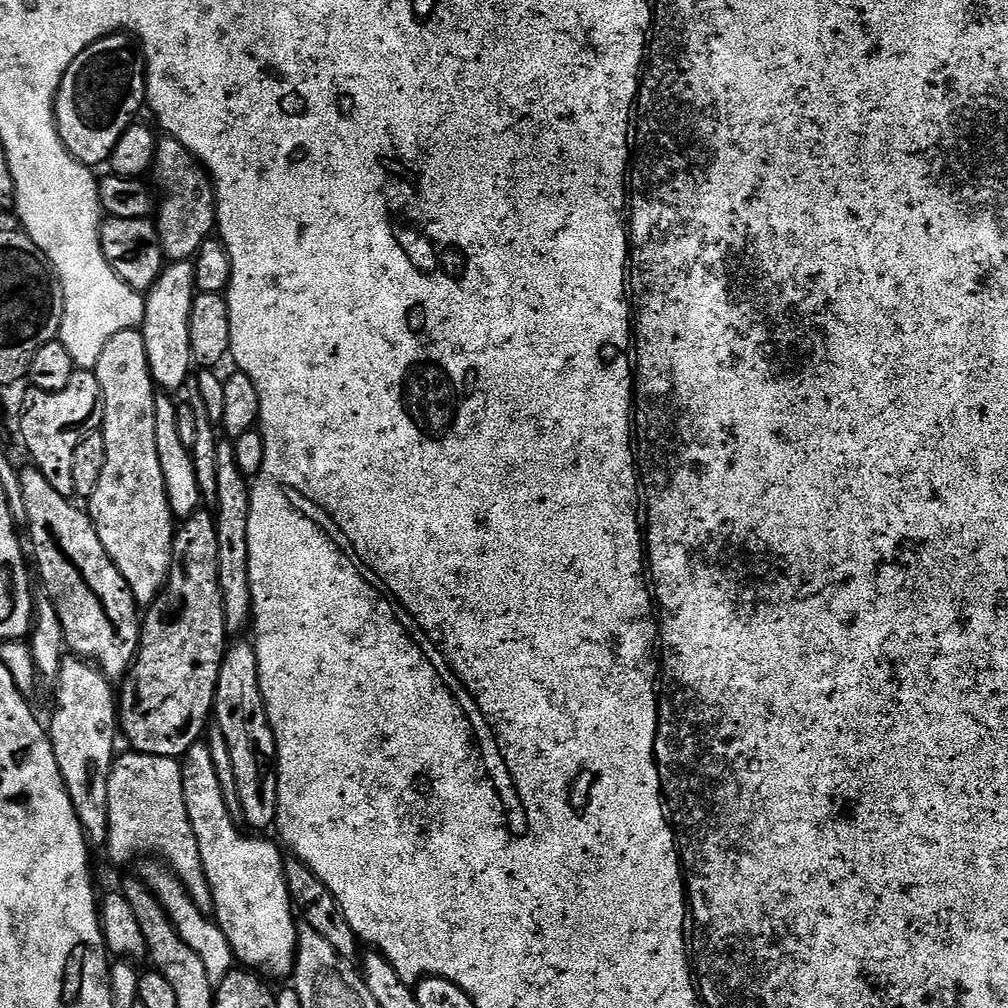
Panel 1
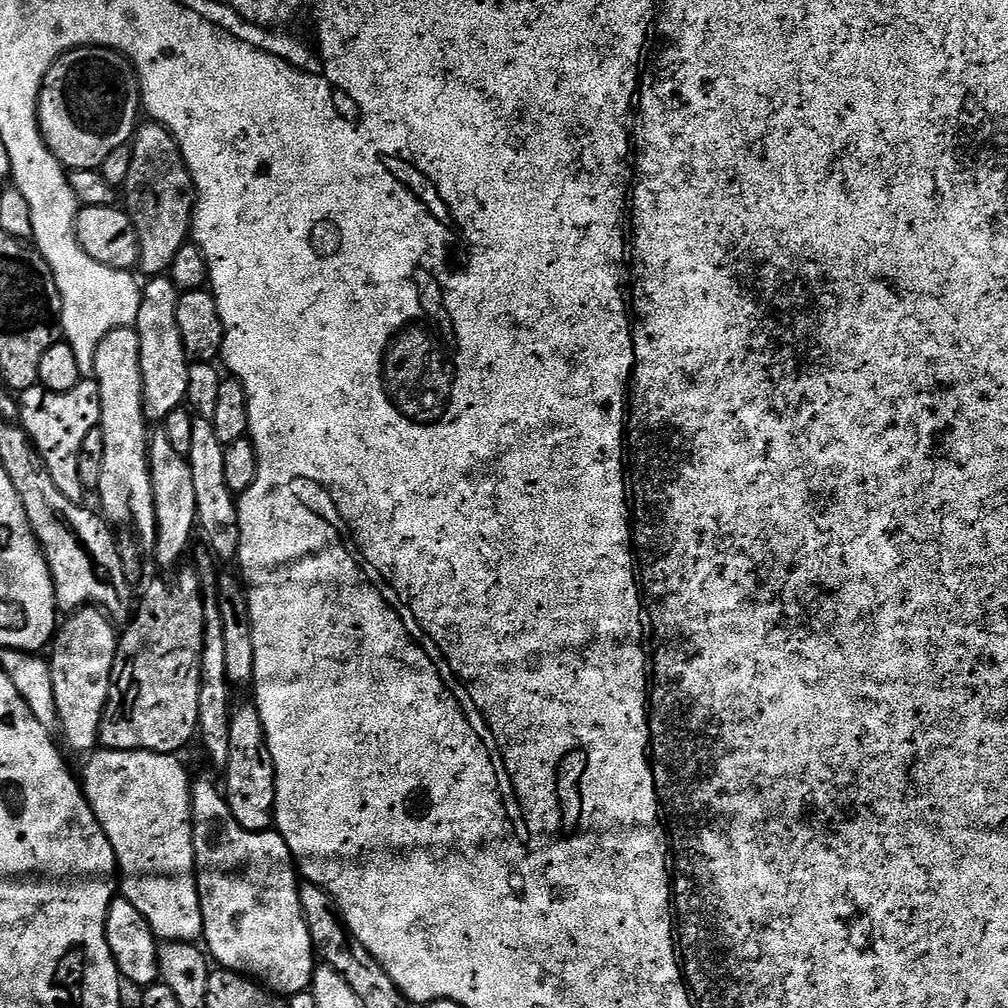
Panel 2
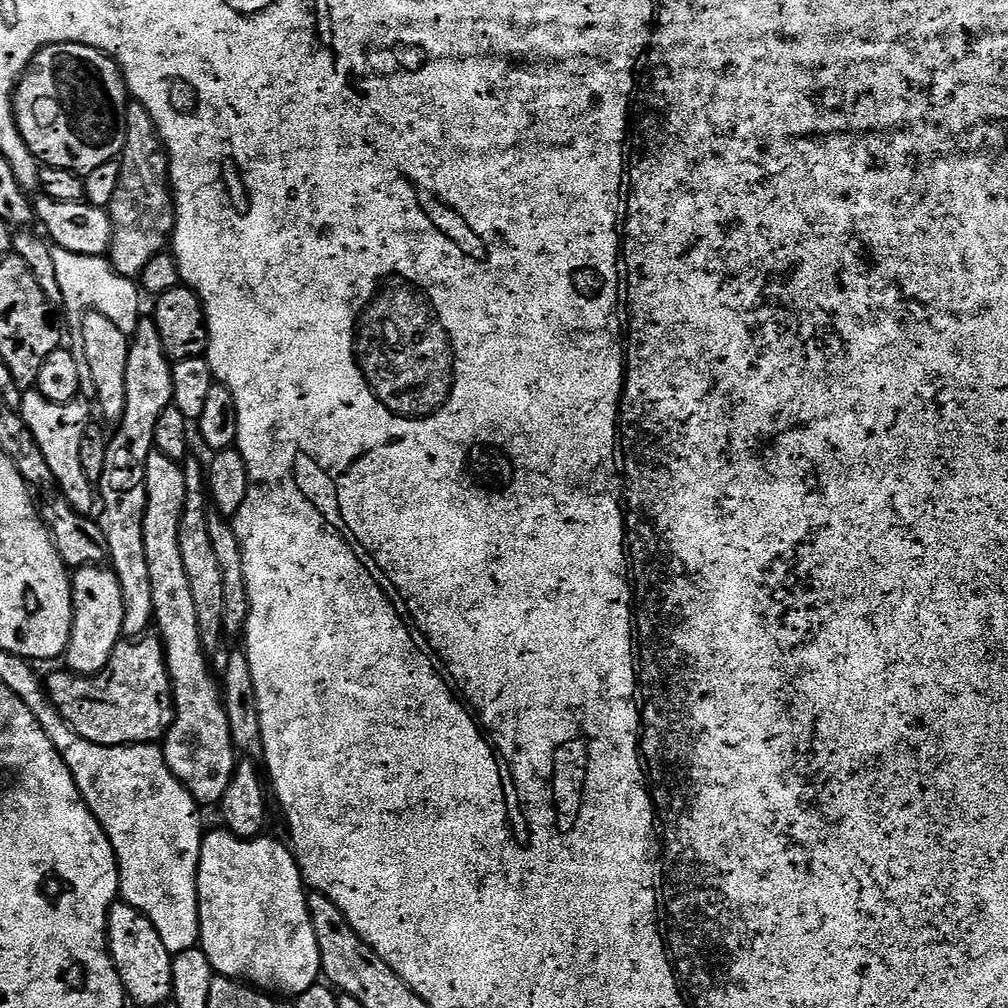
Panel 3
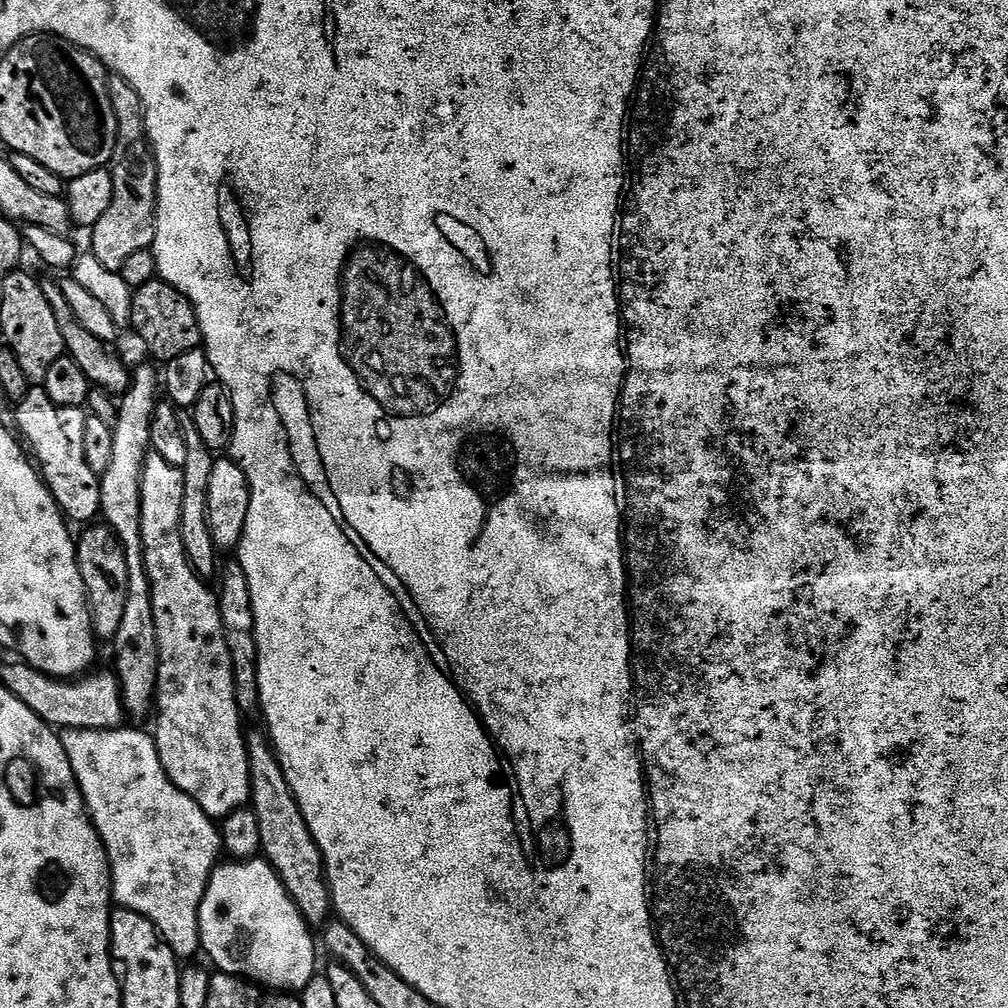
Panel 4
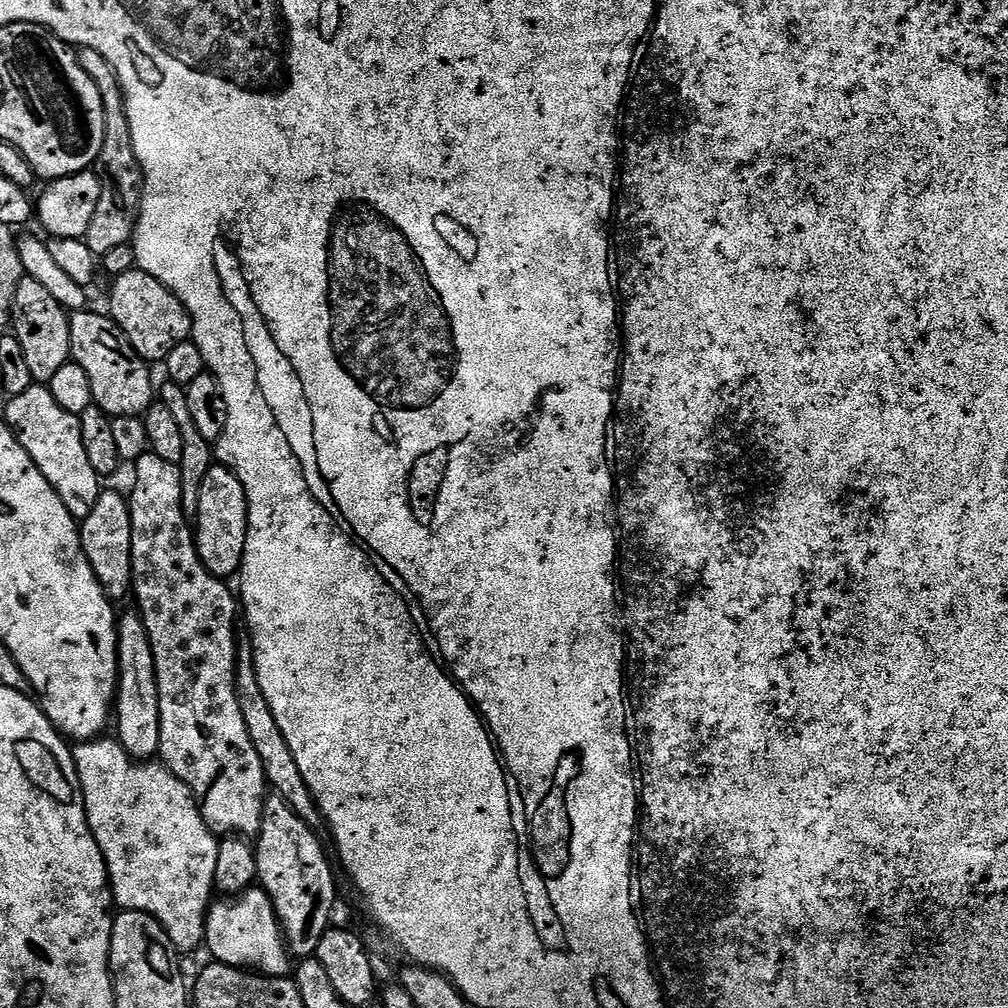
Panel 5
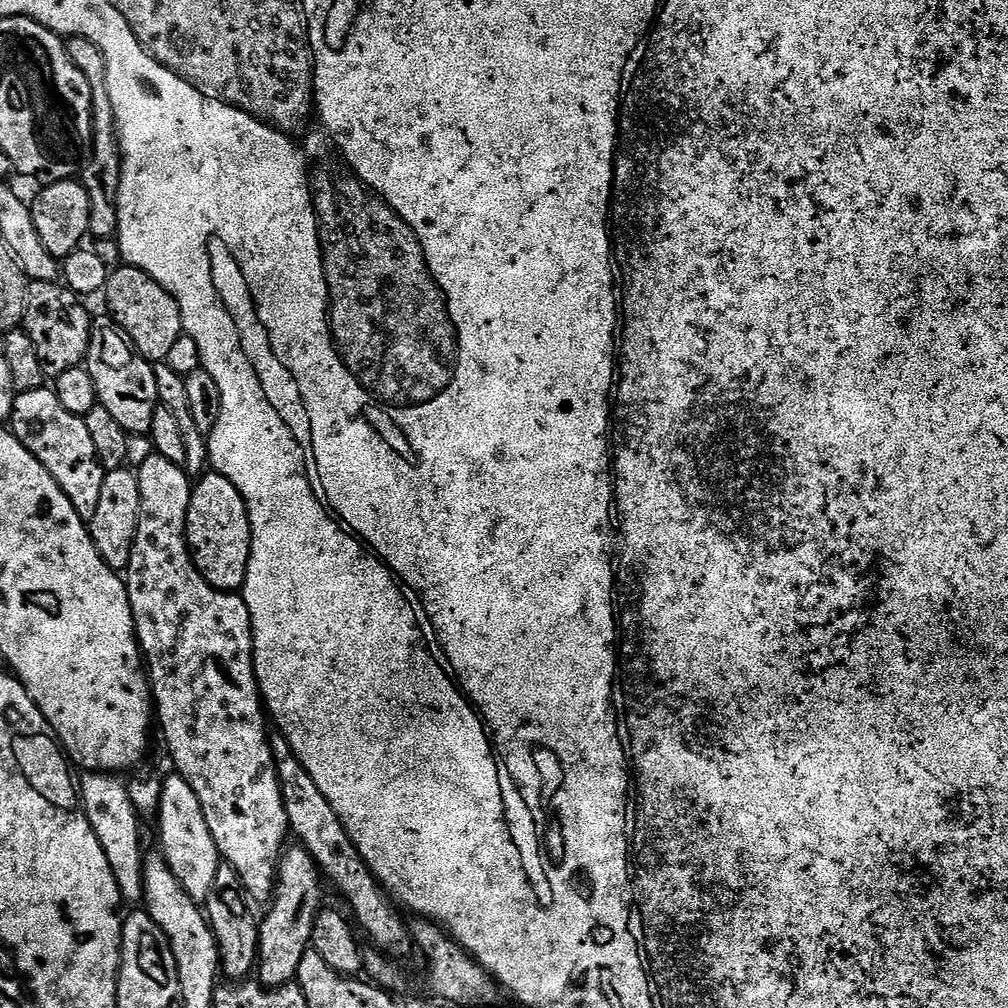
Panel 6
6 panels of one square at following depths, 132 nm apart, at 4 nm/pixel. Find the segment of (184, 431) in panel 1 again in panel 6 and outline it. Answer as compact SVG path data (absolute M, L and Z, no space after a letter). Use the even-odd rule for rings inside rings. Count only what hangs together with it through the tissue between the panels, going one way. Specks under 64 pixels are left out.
M160 405L155 410L150 440L153 440L161 456L146 457L136 472L138 490L140 491L140 517L138 518L138 530L134 538L134 550L130 554L130 562L126 569L126 583L128 585L130 606L136 623L136 639L140 641L140 650L143 659L146 661L146 671L152 686L152 698L154 712L158 717L158 728L164 731L164 740L168 743L168 752L172 755L173 766L176 767L173 769L183 780L190 782L190 790L194 790L194 794L198 794L198 802L202 806L206 826L210 826L210 834L218 846L223 863L234 866L234 870L238 870L238 878L242 878L242 886L248 891L249 897L253 901L264 900L263 902L268 902L271 901L276 890L276 869L280 866L280 858L286 847L284 839L289 839L290 829L286 818L286 806L282 802L282 790L276 773L276 759L268 741L270 724L266 719L266 709L262 703L260 688L256 685L256 671L252 665L252 619L250 618L250 610L246 606L243 595L234 592L220 592L214 586L210 586L210 582L206 582L206 578L202 578L202 574L198 574L198 570L194 566L192 555L188 549L188 539L186 538L186 522L188 521L190 498L192 497L194 484L187 471L181 467L186 462L186 448L178 422L175 421L168 410Z

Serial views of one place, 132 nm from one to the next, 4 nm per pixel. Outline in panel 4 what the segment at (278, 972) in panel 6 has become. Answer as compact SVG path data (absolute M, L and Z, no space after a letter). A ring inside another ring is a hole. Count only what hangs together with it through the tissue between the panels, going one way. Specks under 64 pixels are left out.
M249 731L248 765L250 766L250 786L252 795L250 807L258 818L258 834L262 834L260 851L280 876L286 886L294 906L302 914L302 918L310 926L323 926L329 923L333 911L332 891L324 875L324 859L306 826L306 818L302 818L302 810L286 782L286 774L282 774L282 766L276 757L276 749L263 731Z

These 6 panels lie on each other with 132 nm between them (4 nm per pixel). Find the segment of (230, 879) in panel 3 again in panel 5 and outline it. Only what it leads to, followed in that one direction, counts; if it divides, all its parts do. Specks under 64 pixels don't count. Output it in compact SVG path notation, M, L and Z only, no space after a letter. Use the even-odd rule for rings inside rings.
M253 886L247 892L220 899L209 907L204 925L206 948L212 951L211 959L262 976L287 977L290 972L288 945L284 943L276 911L264 889Z

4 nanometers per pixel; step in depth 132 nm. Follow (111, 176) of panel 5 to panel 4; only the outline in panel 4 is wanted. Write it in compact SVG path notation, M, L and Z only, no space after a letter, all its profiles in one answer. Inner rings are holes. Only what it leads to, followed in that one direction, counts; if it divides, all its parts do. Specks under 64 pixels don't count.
M112 74L108 81L108 105L114 110L116 119L116 145L112 151L110 171L114 182L114 196L110 198L110 208L90 229L92 236L92 256L112 274L119 273L122 262L138 250L149 250L156 233L156 160L152 156L152 146L148 142L148 131L144 128L144 107L138 94L122 77Z

